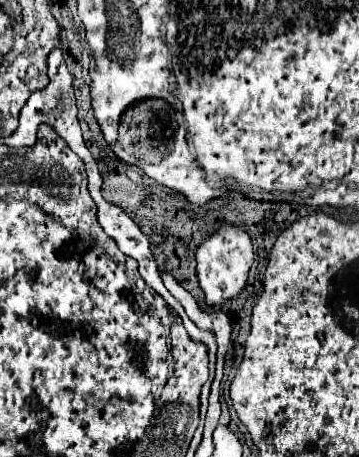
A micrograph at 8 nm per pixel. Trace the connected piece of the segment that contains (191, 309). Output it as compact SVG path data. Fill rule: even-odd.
M163 272L161 274L163 276L163 282L165 282L165 286L167 286L167 290L181 302L181 306L185 308L185 312L187 312L187 316L189 318L195 318L197 314L199 314L199 302L177 282L177 278L173 276L173 274L167 274L167 272Z

